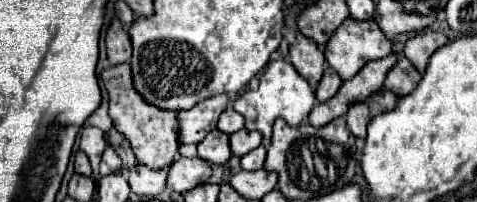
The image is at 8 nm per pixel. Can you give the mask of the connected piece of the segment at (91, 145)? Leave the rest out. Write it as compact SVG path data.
M83 128L83 134L81 134L81 142L79 142L79 148L89 156L91 160L91 166L93 166L93 180L95 184L99 184L99 162L101 162L101 154L107 146L107 138L105 138L105 132L99 130L99 128Z

